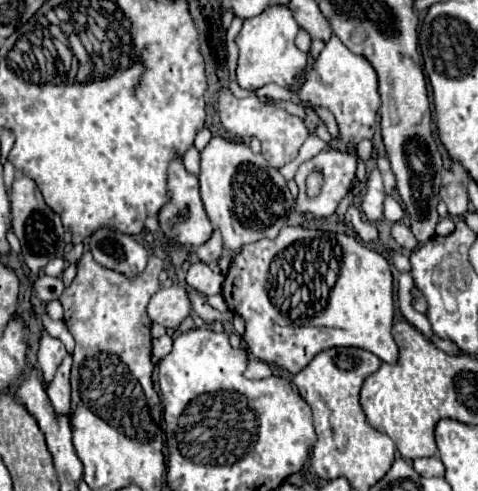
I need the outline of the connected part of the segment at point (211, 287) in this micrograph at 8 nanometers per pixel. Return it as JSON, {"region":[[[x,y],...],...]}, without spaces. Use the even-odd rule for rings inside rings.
{"region":[[[197,261],[187,271],[187,283],[203,295],[217,295],[217,293],[221,293],[223,277],[213,273],[205,263]]]}

